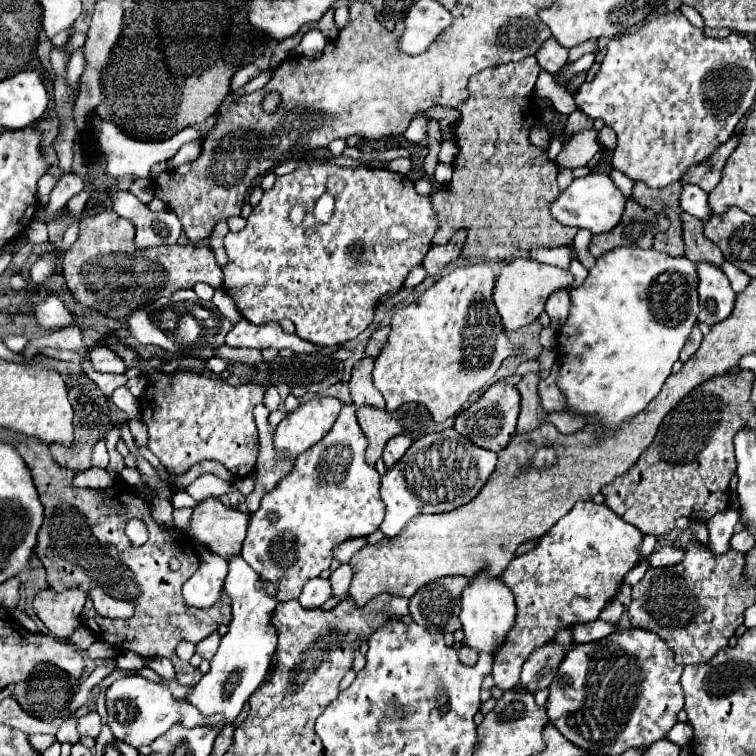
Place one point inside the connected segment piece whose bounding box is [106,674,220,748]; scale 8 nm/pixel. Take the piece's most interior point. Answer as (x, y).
(139, 710)

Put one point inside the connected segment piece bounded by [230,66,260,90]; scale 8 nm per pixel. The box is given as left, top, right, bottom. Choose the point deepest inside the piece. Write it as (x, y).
(242, 77)

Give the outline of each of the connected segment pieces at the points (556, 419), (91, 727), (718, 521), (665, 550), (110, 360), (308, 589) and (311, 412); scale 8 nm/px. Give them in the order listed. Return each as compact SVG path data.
M548 412L544 420L552 422L562 434L574 434L584 426L584 422L576 416L572 416L570 412Z
M90 712L88 716L82 716L78 718L78 734L80 736L92 736L96 738L100 734L100 718L98 718L98 712Z
M728 508L728 510L718 512L716 516L712 516L706 522L708 532L710 532L710 542L708 544L710 544L712 552L722 554L724 550L728 550L730 538L732 538L732 530L738 524L738 518L740 518L740 512L734 510L734 508Z
M662 546L656 552L652 552L646 560L650 566L674 566L676 562L680 562L684 558L682 548L674 548L674 546Z
M106 346L92 348L90 358L92 358L94 370L98 370L98 372L124 372L126 370L124 360Z
M312 578L302 588L300 606L304 606L304 608L320 608L330 596L332 596L332 592L330 592L328 580L324 580L324 578Z
M332 396L312 398L290 412L276 428L274 444L286 450L286 456L296 458L312 444L316 444L332 428L340 412L340 400Z

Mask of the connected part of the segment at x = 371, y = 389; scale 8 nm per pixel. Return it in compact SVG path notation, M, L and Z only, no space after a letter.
M362 358L352 368L350 394L352 394L354 406L370 404L376 408L384 408L384 398L372 380L372 368L374 368L374 358Z

